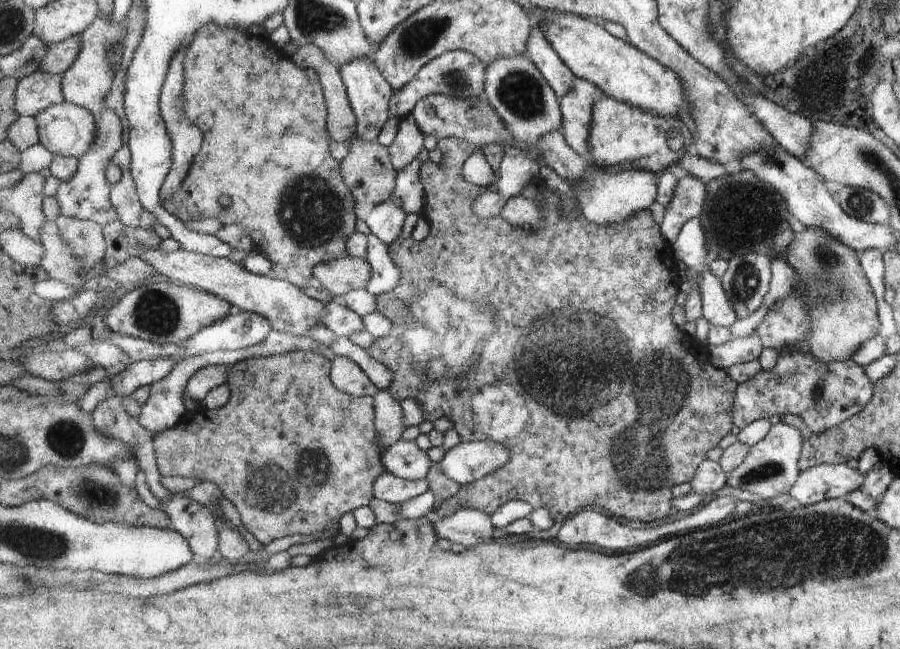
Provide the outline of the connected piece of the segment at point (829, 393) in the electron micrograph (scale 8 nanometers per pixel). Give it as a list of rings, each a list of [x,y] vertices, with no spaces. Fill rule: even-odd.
[[[805,348],[783,350],[777,353],[777,360],[769,370],[761,369],[747,381],[737,385],[734,394],[734,424],[740,430],[750,422],[759,419],[775,420],[781,415],[799,417],[813,434],[827,430],[857,414],[872,397],[872,382],[867,378],[864,368],[851,359],[844,361],[819,362]]]

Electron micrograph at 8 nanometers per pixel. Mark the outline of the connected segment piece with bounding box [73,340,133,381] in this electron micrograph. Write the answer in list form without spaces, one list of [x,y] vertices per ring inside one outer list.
[[[91,340],[89,344],[77,346],[73,349],[81,351],[87,355],[93,365],[99,365],[106,368],[108,372],[106,380],[109,381],[113,377],[120,375],[131,364],[130,356],[123,352],[117,345],[109,340],[98,341]]]

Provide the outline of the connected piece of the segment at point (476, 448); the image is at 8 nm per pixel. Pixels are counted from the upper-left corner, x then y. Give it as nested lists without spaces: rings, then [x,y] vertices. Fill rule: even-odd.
[[[491,439],[460,442],[446,452],[441,466],[448,477],[466,485],[506,467],[511,460],[510,454],[506,446]]]

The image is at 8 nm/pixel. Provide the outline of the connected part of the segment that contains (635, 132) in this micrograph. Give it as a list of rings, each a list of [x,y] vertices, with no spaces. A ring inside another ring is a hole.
[[[599,94],[588,136],[588,149],[593,155],[593,164],[607,170],[607,172],[646,170],[659,174],[665,168],[669,168],[671,164],[679,164],[687,150],[693,148],[694,140],[691,130],[679,118],[657,116],[605,94]],[[671,130],[682,134],[686,148],[677,152],[673,152],[669,148],[667,140],[669,140]]]

